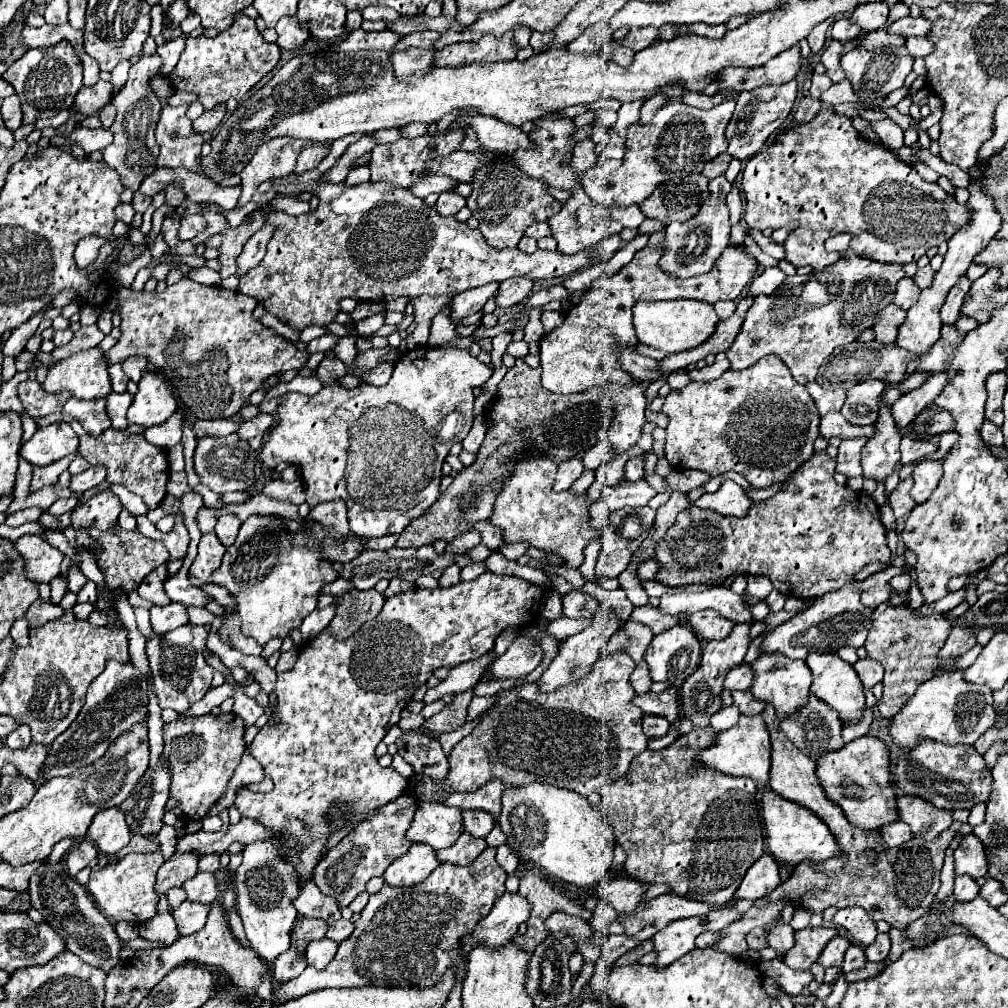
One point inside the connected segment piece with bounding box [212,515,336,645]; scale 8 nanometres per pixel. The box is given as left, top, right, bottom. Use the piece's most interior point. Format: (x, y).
(276, 582)

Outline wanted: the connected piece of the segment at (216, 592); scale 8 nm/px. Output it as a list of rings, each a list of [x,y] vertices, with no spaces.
[[[189,575],[189,581],[195,587],[202,589],[207,595],[212,596],[219,605],[226,607],[226,609],[230,609],[230,611],[236,611],[235,602],[224,587],[212,585],[211,583],[203,583],[203,581],[191,575]]]

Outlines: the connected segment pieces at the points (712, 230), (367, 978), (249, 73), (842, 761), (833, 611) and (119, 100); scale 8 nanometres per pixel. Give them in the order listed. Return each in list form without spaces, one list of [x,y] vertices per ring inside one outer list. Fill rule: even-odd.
[[[720,175],[710,181],[710,201],[702,207],[702,213],[698,217],[692,217],[686,223],[670,223],[666,227],[666,237],[664,237],[664,253],[658,261],[658,265],[680,279],[688,279],[692,275],[702,275],[714,269],[716,261],[728,247],[728,237],[730,237],[730,223],[728,223],[728,207],[726,207],[726,195],[730,193],[732,183]]]
[[[496,849],[482,851],[474,865],[458,867],[440,863],[422,883],[412,887],[390,887],[370,895],[360,919],[354,923],[354,933],[340,943],[338,953],[326,969],[308,965],[302,975],[272,989],[274,1007],[298,999],[306,993],[326,987],[434,987],[442,981],[448,969],[454,971],[456,985],[464,979],[464,949],[462,939],[470,935],[476,923],[490,913],[494,901],[504,893],[506,871],[494,859]]]
[[[236,13],[234,15],[234,23],[226,29],[220,31],[216,37],[196,37],[196,39],[186,39],[186,47],[180,55],[178,65],[174,67],[174,71],[166,77],[172,91],[186,91],[186,93],[194,93],[198,95],[198,101],[204,105],[204,109],[212,109],[218,103],[228,101],[230,97],[234,99],[244,99],[246,93],[268,73],[276,67],[280,59],[280,47],[266,43],[262,39],[262,33],[256,29],[254,21],[248,19],[244,13]]]
[[[864,735],[846,743],[842,749],[830,751],[820,757],[816,777],[820,781],[820,787],[826,791],[826,797],[842,807],[852,825],[860,829],[878,829],[898,819],[896,793],[890,785],[888,765],[888,747],[876,737]]]
[[[844,585],[838,591],[830,591],[812,601],[802,613],[794,615],[786,623],[770,631],[762,643],[762,651],[778,651],[790,659],[806,659],[810,653],[836,653],[840,647],[862,647],[870,625],[872,609],[862,605],[860,593],[852,585]]]
[[[156,53],[142,55],[138,63],[130,67],[130,79],[126,81],[126,85],[112,99],[112,105],[116,107],[116,119],[110,127],[114,141],[104,149],[104,161],[120,175],[122,185],[130,187],[132,191],[136,191],[140,181],[146,177],[146,173],[150,173],[150,169],[156,167],[158,145],[154,139],[154,131],[156,131],[162,103],[152,93],[152,87],[148,85],[148,81],[158,73],[160,65],[162,65],[162,59]]]

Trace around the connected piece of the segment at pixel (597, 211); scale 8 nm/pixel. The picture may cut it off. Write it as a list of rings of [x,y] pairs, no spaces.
[[[582,187],[578,189],[578,193],[574,193],[574,195],[564,203],[564,207],[562,207],[562,211],[560,211],[558,215],[554,215],[554,217],[548,219],[548,223],[550,223],[550,229],[552,229],[552,237],[554,237],[556,243],[558,243],[558,251],[560,251],[560,253],[566,253],[566,255],[578,253],[578,251],[582,251],[582,249],[588,247],[588,245],[596,245],[596,243],[600,243],[602,239],[606,239],[608,235],[620,233],[622,227],[624,227],[620,221],[614,221],[614,219],[610,217],[610,211],[608,211],[604,205],[596,203],[594,199],[590,199],[590,197],[584,193]]]

